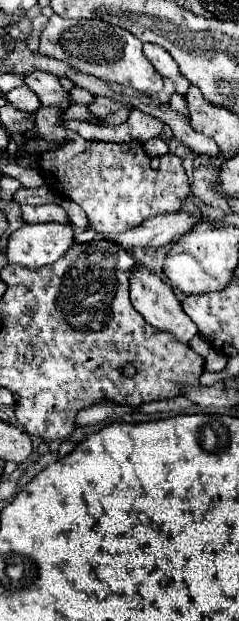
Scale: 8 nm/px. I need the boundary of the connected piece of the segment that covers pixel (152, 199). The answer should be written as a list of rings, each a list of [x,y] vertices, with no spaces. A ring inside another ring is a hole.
[[[41,107],[35,115],[35,131],[55,141],[57,147],[41,157],[41,171],[57,191],[79,203],[97,233],[123,233],[139,227],[149,217],[177,211],[191,193],[181,159],[173,153],[163,155],[159,169],[151,167],[151,157],[139,141],[131,143],[91,143],[77,133],[63,131],[57,107]]]

